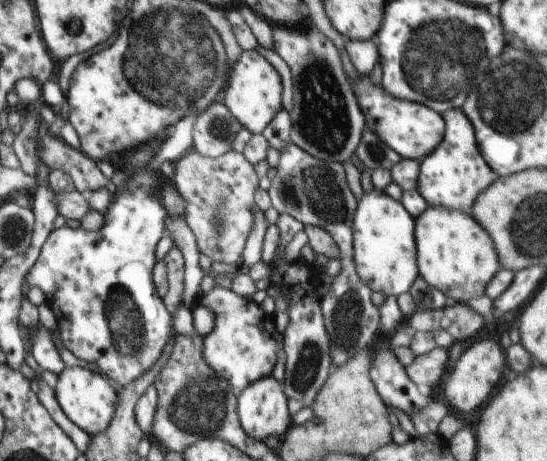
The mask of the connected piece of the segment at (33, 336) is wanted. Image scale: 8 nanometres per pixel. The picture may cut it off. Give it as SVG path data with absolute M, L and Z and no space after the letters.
M42 325L35 330L25 330L22 328L23 332L27 333L27 338L31 342L31 354L35 357L39 366L43 369L55 370L57 376L59 376L60 369L63 367L61 356L51 339L51 332L47 330Z

